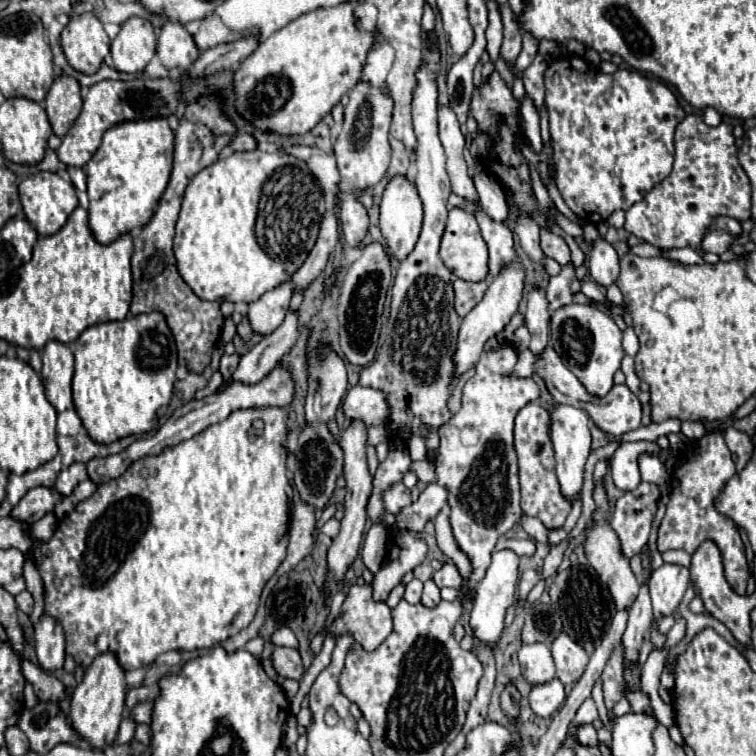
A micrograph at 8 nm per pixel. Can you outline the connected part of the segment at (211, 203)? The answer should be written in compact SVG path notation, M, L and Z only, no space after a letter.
M259 149L235 151L197 173L185 189L175 233L177 269L201 299L253 303L265 291L289 279L303 265L307 253L315 245L323 213L323 189L307 169L305 161L291 157L285 151L271 155Z

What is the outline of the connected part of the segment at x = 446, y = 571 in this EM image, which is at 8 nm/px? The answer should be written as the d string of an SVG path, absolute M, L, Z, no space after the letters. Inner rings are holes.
M445 563L433 577L433 581L437 583L437 587L453 587L453 589L459 589L463 579L461 575L457 573L457 567L453 563Z

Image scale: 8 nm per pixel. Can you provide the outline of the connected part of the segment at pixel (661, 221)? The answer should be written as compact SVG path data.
M685 115L685 119L677 125L675 131L675 165L671 175L665 177L661 183L657 183L643 197L643 201L627 209L625 231L659 249L683 249L683 247L697 249L701 245L703 233L719 215L727 215L733 219L751 217L751 185L737 161L733 127L729 123L721 123L719 127L709 127L703 123L699 115Z

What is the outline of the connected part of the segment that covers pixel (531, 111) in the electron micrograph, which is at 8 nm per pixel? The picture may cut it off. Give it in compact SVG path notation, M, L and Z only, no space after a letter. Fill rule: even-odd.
M529 95L523 97L523 105L521 105L521 117L525 123L525 135L529 137L529 143L533 147L533 151L541 151L541 129L539 129L539 111L533 103L533 99Z

